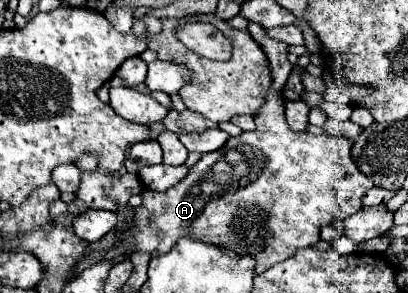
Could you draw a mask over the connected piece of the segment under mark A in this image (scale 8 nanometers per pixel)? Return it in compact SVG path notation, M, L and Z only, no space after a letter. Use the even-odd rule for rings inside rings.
M249 23L247 31L263 51L271 63L273 87L269 89L267 101L261 107L261 113L255 117L257 129L251 133L241 133L239 137L231 137L221 149L203 155L195 167L187 173L183 181L173 185L171 189L159 193L145 189L141 193L143 205L135 209L133 229L123 233L121 243L133 243L133 251L145 251L153 257L165 255L175 247L181 237L193 237L205 241L209 245L217 245L223 249L233 249L239 255L251 255L257 261L255 273L263 273L275 263L291 257L297 249L311 247L319 243L319 231L323 225L335 219L347 219L355 215L363 207L363 193L373 187L373 181L365 177L351 159L353 141L347 137L335 137L329 133L311 135L311 133L293 133L285 121L285 111L281 107L281 89L293 69L287 55L287 45L267 37L267 31L261 25Z

